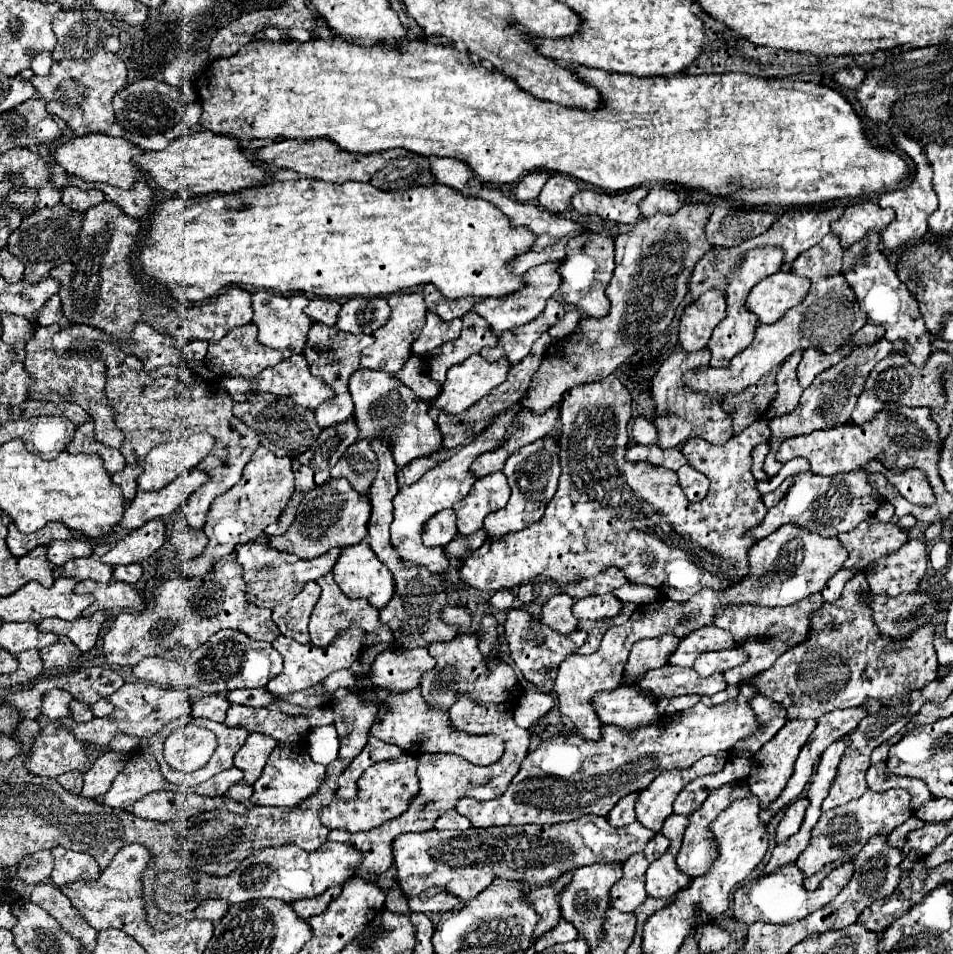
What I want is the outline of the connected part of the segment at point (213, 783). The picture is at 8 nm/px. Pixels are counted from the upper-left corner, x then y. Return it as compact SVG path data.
M235 767L227 769L227 771L221 771L217 775L213 775L211 779L207 779L205 783L197 785L197 793L199 795L205 795L205 797L221 797L229 787L233 787L235 783L239 783L243 779L243 773Z

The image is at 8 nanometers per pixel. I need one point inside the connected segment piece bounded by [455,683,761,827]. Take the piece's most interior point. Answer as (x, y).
(564, 778)

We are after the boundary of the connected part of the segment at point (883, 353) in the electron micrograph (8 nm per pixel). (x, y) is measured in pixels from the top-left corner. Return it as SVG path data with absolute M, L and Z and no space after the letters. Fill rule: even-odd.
M879 339L875 343L867 343L867 345L857 345L853 347L853 351L843 357L837 365L825 369L823 373L819 373L815 377L815 381L811 383L809 389L803 391L801 395L801 401L797 405L795 411L787 413L787 415L781 415L781 417L775 417L769 421L769 429L771 429L771 439L769 439L769 455L765 459L765 465L763 465L763 471L767 475L777 475L777 471L783 467L783 463L779 463L775 459L775 453L781 445L783 439L791 437L791 435L801 435L801 433L811 433L811 431L817 431L817 429L833 429L837 425L843 425L843 423L849 423L851 421L851 413L857 405L857 397L861 395L863 391L863 385L871 373L871 369L881 361L885 359L889 353L897 353L897 351L903 351L907 345L905 339L897 339L897 341L887 341L887 339Z

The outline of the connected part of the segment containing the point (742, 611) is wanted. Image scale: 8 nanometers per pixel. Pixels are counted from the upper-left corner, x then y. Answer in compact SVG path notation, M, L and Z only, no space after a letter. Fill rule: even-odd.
M807 597L805 601L793 603L789 607L747 607L747 605L739 605L739 607L725 607L721 611L717 611L715 617L715 625L719 629L725 629L729 635L733 635L733 641L737 643L739 649L743 649L749 659L733 669L727 669L723 673L725 683L727 685L741 685L741 681L749 681L761 673L765 673L767 669L771 669L775 665L775 661L789 651L791 647L801 645L807 639L807 633L811 629L811 613L817 611L823 605L823 597ZM783 631L791 631L791 637L787 641L777 641L779 635Z

